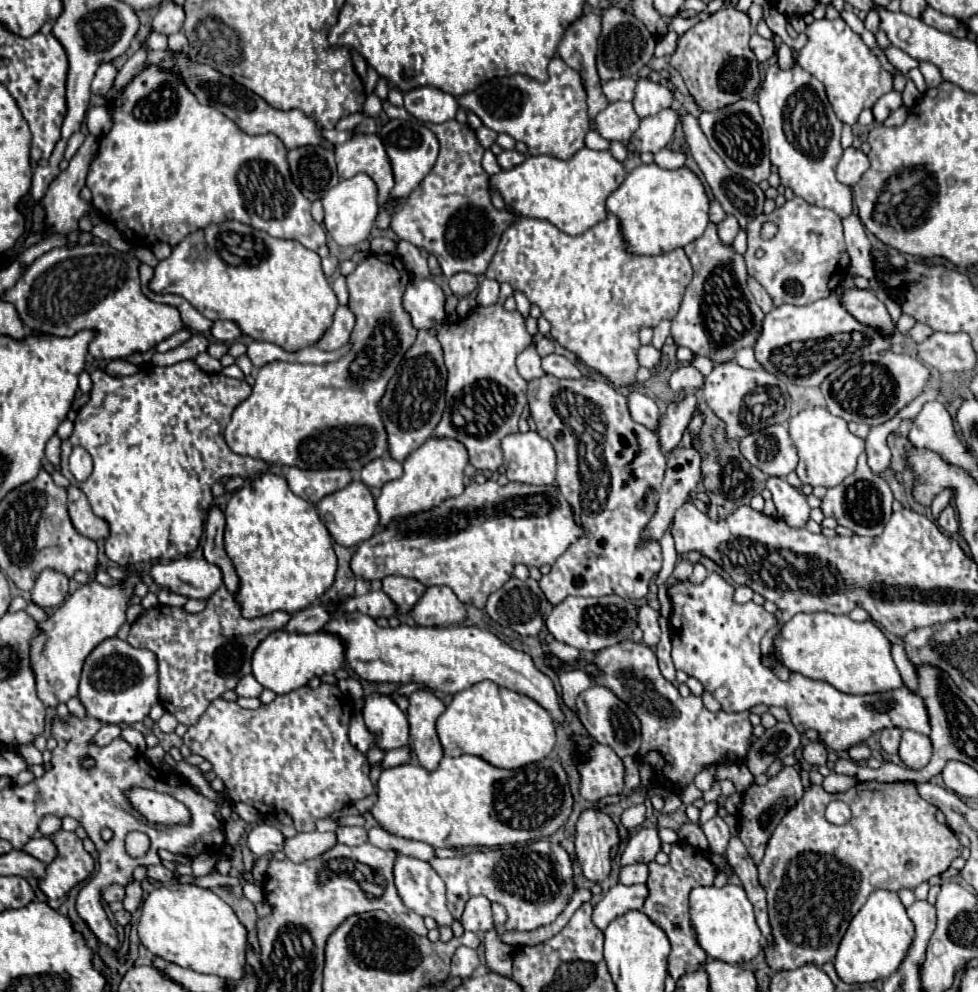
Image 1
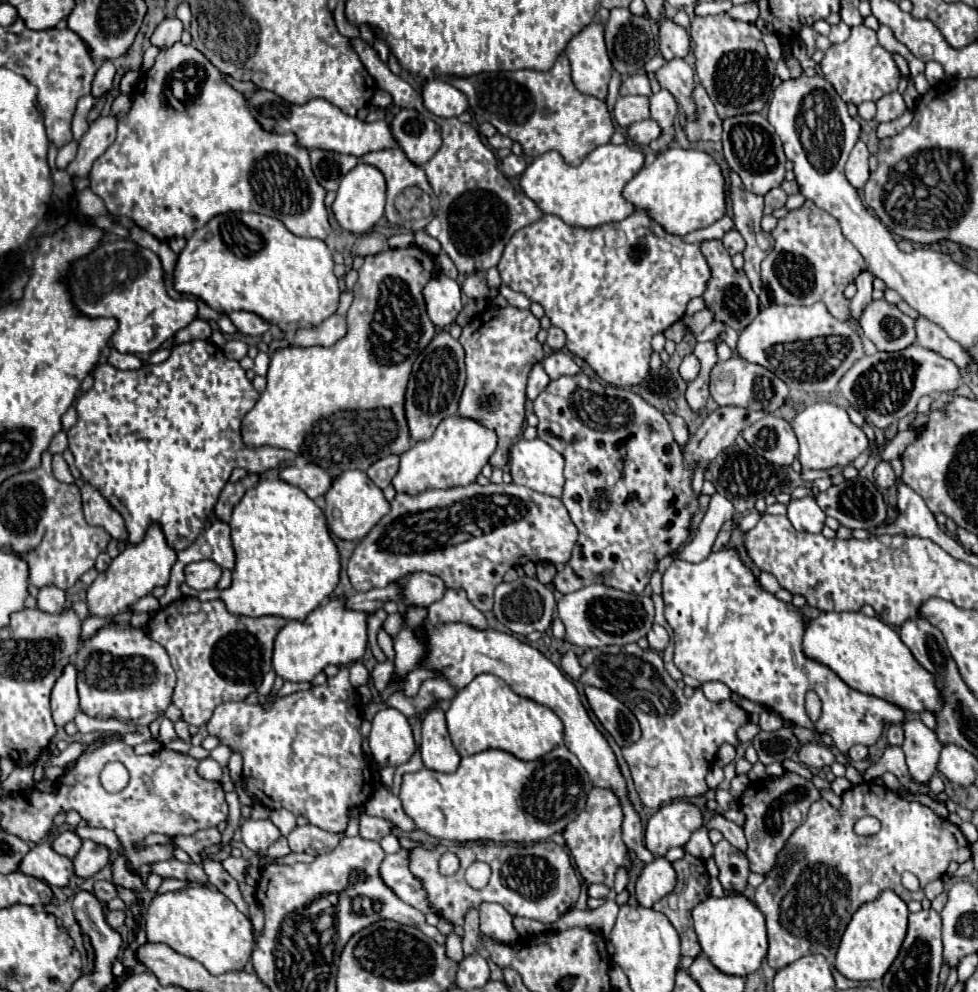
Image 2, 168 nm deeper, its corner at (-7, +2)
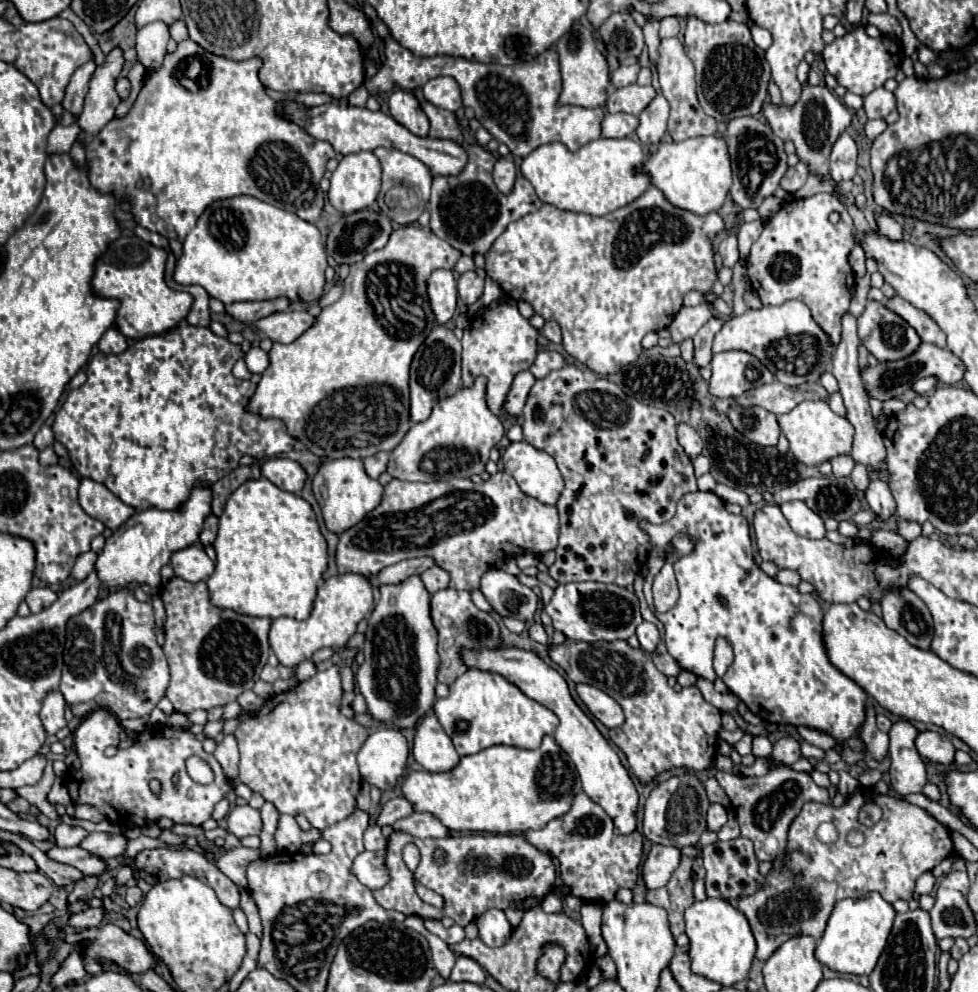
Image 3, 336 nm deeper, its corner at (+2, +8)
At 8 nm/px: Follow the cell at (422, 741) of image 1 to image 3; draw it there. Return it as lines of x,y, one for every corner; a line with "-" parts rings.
428,715
418,723
412,753
414,759
430,773
450,771
460,761
452,739
444,733
434,715

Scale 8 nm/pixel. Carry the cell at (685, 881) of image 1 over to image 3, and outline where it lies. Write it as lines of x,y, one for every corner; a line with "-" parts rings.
682,855
680,867
674,871
672,879
660,887
646,893
646,901
666,909
670,917
670,929
674,937
684,933
684,911
694,903
692,895
692,857

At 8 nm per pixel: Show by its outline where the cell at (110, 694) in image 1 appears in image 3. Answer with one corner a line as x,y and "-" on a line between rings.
130,587
110,589
108,597
68,619
60,693
70,705
74,717
84,719
92,707
98,707
86,705
84,701
92,701
100,693
110,693
122,701
122,705
108,705
118,719
150,715
164,697
170,679
166,657
156,643
154,627
152,605
138,601

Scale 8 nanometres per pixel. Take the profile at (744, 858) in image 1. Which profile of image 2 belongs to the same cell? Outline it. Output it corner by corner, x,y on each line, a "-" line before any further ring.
715,815
715,817
709,821
707,829
719,829
719,831
723,833
723,837
725,837
733,847
737,847
737,849
743,851
743,853
747,851
747,839
745,839
743,827
727,821
723,815

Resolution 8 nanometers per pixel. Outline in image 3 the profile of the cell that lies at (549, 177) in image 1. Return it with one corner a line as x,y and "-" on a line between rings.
600,137
596,141
586,143
578,151
570,151
562,143
542,145
522,161
520,169
522,169
522,175
534,185
542,203
550,203
564,211
576,211
576,213
588,213
588,215
608,215
608,213
632,203
650,187
650,175
640,171
642,165
644,165
644,151
642,151
640,143
632,141
630,137
624,137
624,139

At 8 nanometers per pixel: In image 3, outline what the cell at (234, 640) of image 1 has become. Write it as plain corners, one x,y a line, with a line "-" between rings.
172,577
160,587
160,599
168,617
164,655
170,667
170,685
166,697
176,711
208,711
216,705
236,701
242,691
254,687
270,655
270,619
238,615
236,611
214,607
204,581
188,583
180,577

